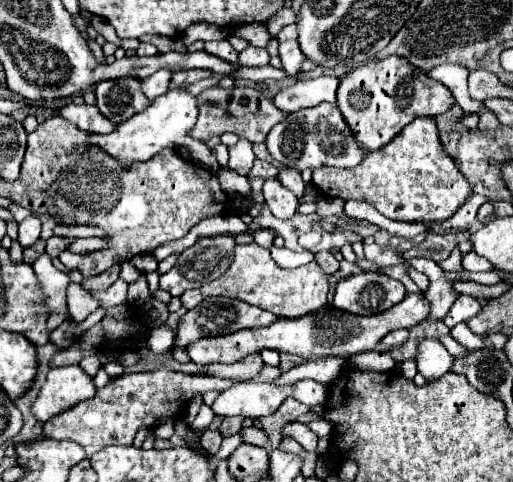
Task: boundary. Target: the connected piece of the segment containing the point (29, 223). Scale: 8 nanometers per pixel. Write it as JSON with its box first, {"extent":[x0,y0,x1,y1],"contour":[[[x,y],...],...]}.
{"extent":[18,215,40,249],"contour":[[[30,215],[18,225],[18,243],[26,249],[32,247],[38,239],[40,239],[40,219],[36,215]]]}

